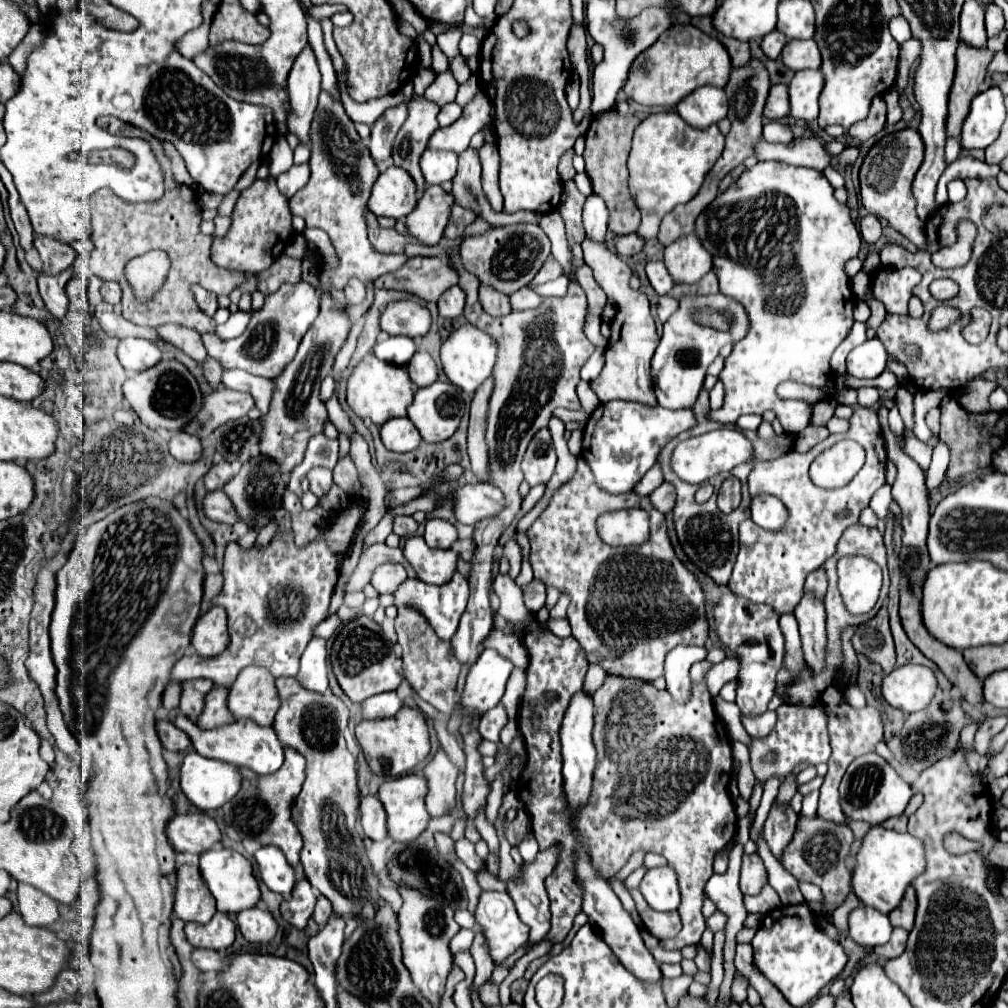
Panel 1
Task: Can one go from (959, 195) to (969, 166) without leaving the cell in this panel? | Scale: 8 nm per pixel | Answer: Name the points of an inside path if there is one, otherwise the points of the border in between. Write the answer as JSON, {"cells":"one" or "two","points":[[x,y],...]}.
{"cells":"two","points":[[948,203],[947,185],[951,181],[957,179],[964,180]]}

